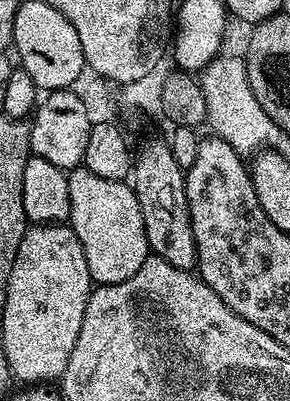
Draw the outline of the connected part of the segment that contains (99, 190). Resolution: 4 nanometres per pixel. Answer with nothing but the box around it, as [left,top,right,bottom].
[67,164,150,286]

